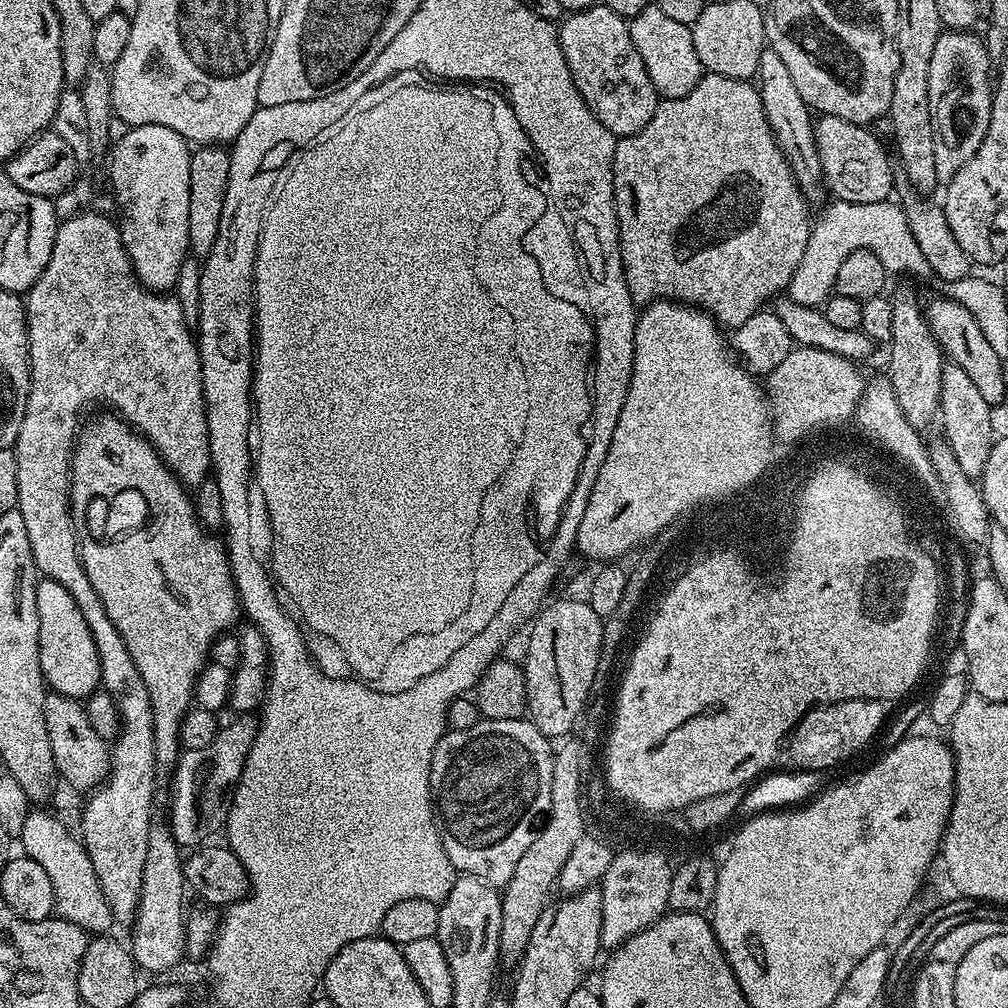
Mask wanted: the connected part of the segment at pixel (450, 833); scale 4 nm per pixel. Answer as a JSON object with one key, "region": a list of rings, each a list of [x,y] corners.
{"region":[[[521,718],[519,720],[486,720],[477,719],[477,724],[472,724],[469,728],[456,728],[445,731],[444,737],[436,743],[436,749],[430,762],[430,790],[432,791],[432,811],[436,827],[440,830],[440,841],[450,858],[453,869],[457,873],[465,876],[476,876],[479,880],[484,880],[493,888],[500,890],[510,882],[510,878],[517,868],[522,854],[526,854],[526,849],[534,843],[537,832],[542,827],[542,821],[547,817],[550,806],[550,778],[552,777],[552,757],[554,748],[549,737],[543,736],[536,729],[531,720]]]}

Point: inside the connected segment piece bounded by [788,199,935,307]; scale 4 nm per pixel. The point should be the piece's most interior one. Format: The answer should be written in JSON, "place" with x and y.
{"place":[882,227]}

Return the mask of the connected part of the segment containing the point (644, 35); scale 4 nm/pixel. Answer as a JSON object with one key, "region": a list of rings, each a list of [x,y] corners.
{"region":[[[654,6],[643,8],[636,16],[631,17],[628,25],[630,38],[634,38],[634,46],[638,46],[638,54],[642,54],[642,62],[646,66],[646,74],[650,74],[650,82],[654,82],[657,97],[669,100],[682,98],[698,86],[702,69],[698,50],[694,50],[694,38],[689,25],[677,22]]]}

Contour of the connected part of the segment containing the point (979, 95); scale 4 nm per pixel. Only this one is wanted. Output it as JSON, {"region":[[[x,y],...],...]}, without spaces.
{"region":[[[972,30],[941,31],[938,42],[934,42],[934,52],[930,54],[930,122],[934,126],[934,163],[938,169],[938,181],[947,182],[978,154],[982,138],[990,126],[992,93],[994,91],[994,60],[988,55],[983,39]]]}

